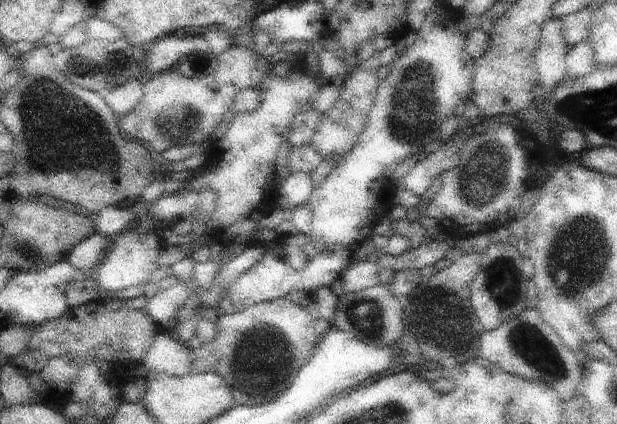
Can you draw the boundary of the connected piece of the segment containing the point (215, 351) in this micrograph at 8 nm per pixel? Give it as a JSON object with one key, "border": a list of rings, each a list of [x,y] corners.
{"border":[[[289,298],[253,304],[233,314],[217,310],[215,324],[219,334],[213,342],[191,350],[191,374],[215,372],[231,388],[235,406],[267,404],[275,400],[275,396],[281,396],[291,386],[299,368],[313,358],[321,342],[313,322],[307,310],[293,304]]]}

